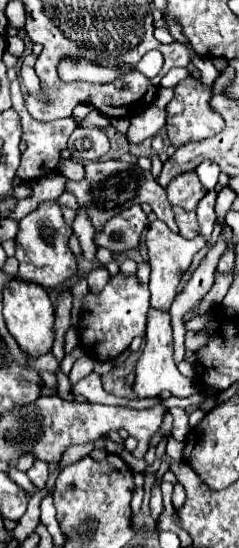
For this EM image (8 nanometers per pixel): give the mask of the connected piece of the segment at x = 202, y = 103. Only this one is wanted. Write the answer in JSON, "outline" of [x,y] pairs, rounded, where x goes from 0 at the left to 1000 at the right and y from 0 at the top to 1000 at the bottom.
{"outline":[[[782,141],[732,159],[732,173],[715,188],[699,192],[699,246],[715,265],[757,268],[766,261],[791,257],[841,257],[858,250],[891,250],[933,235],[933,217],[916,206],[874,199],[874,181],[883,181],[883,159],[849,155],[833,144]]]}

